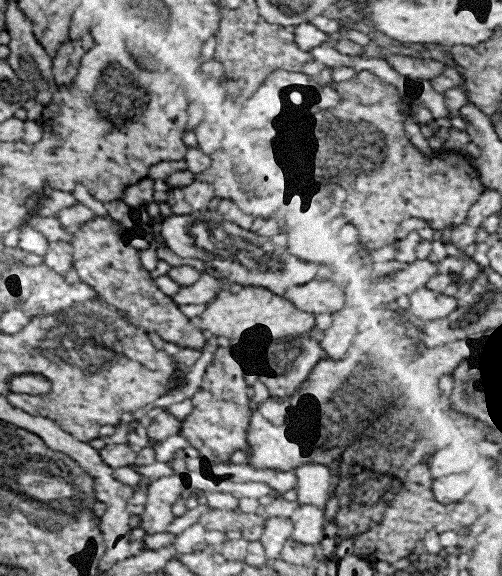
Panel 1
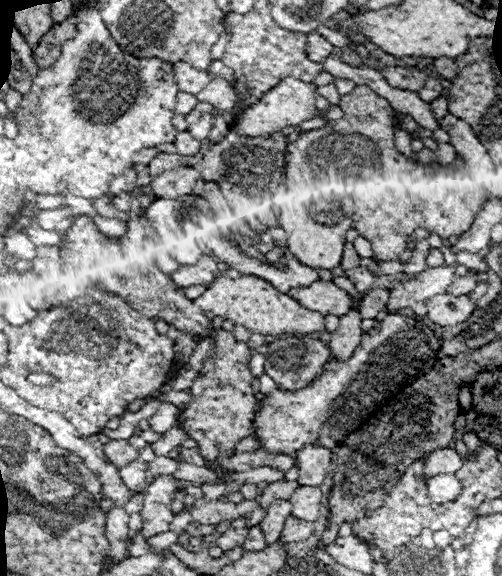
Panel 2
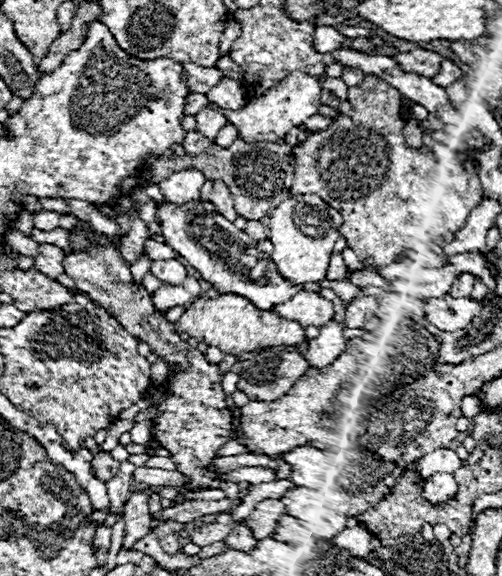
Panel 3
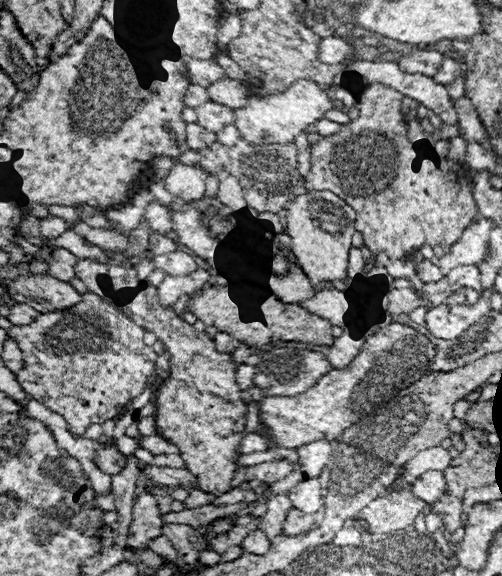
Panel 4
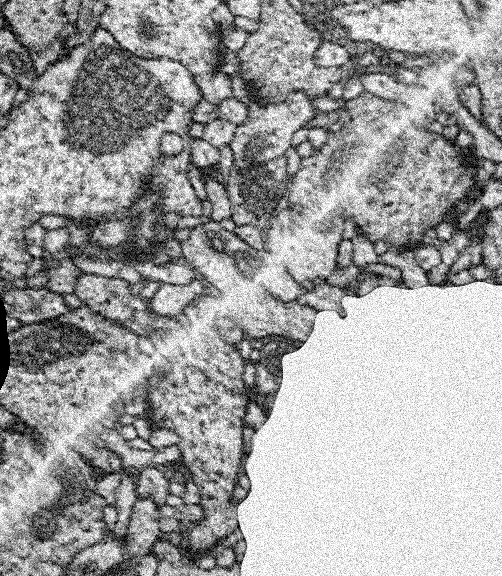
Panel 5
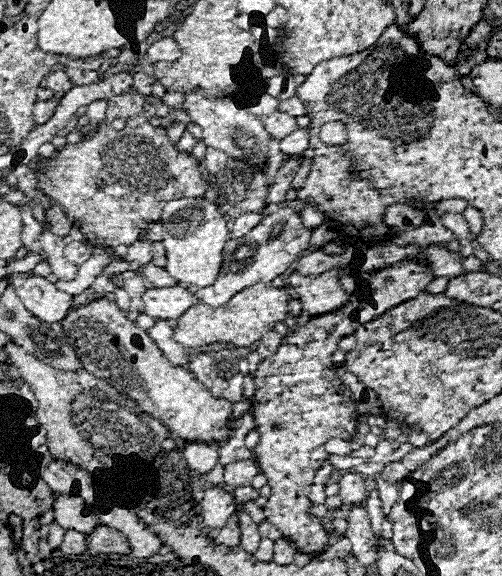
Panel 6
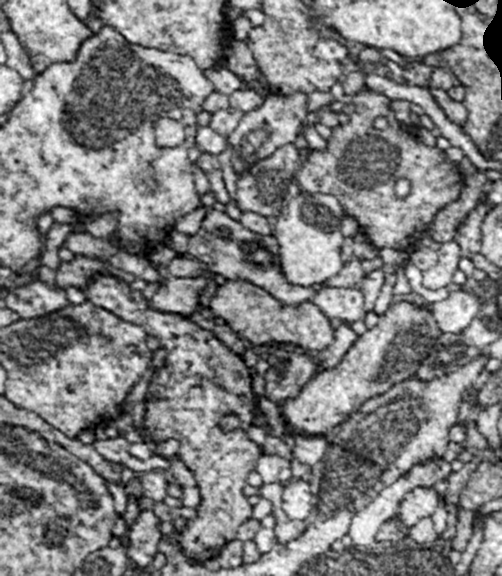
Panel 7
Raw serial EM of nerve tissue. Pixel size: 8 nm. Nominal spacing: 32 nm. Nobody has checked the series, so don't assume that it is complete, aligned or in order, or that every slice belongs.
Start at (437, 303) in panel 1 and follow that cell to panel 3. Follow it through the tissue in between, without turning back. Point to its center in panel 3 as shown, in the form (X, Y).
(451, 314)

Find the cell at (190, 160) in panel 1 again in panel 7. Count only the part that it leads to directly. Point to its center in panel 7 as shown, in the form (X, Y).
(207, 141)

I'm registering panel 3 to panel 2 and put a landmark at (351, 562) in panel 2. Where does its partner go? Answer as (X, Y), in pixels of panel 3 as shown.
(356, 552)

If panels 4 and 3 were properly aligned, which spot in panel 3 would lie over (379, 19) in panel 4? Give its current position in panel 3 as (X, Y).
(376, 13)

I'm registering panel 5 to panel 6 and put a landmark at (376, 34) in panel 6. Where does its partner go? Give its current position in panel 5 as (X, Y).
(119, 38)

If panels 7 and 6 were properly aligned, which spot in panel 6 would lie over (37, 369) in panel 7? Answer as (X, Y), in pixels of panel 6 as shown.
(471, 361)

